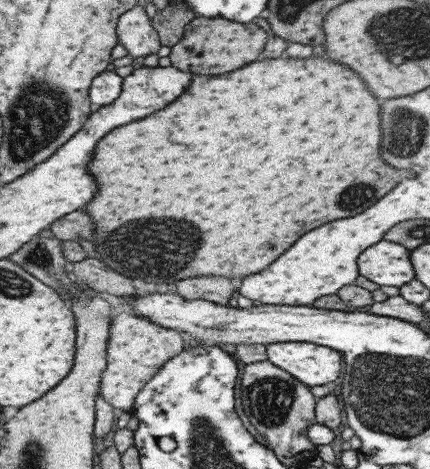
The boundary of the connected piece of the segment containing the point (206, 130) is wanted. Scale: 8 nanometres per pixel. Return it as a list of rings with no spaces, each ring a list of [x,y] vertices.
[[[268,59],[248,63],[232,73],[210,75],[210,77],[194,77],[186,93],[140,121],[132,121],[118,129],[112,129],[94,145],[94,153],[88,165],[88,173],[94,177],[98,191],[94,199],[84,205],[86,215],[94,223],[93,245],[95,257],[106,267],[113,269],[120,275],[131,279],[157,280],[159,283],[180,279],[200,277],[202,275],[215,275],[216,277],[243,278],[252,273],[258,273],[266,265],[270,265],[278,255],[282,255],[288,245],[292,245],[302,233],[324,225],[334,219],[352,217],[364,209],[368,209],[374,201],[378,201],[384,193],[388,193],[398,181],[406,177],[406,171],[394,171],[378,157],[378,105],[358,81],[350,69],[322,61],[322,59]]]

